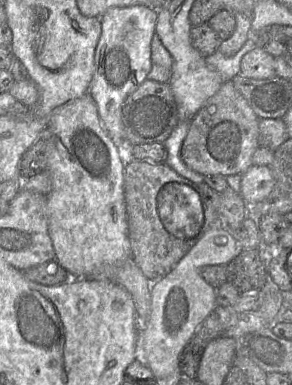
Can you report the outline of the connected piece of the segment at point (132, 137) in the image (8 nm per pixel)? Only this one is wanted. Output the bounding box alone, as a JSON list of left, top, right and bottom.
[122,79,179,146]

